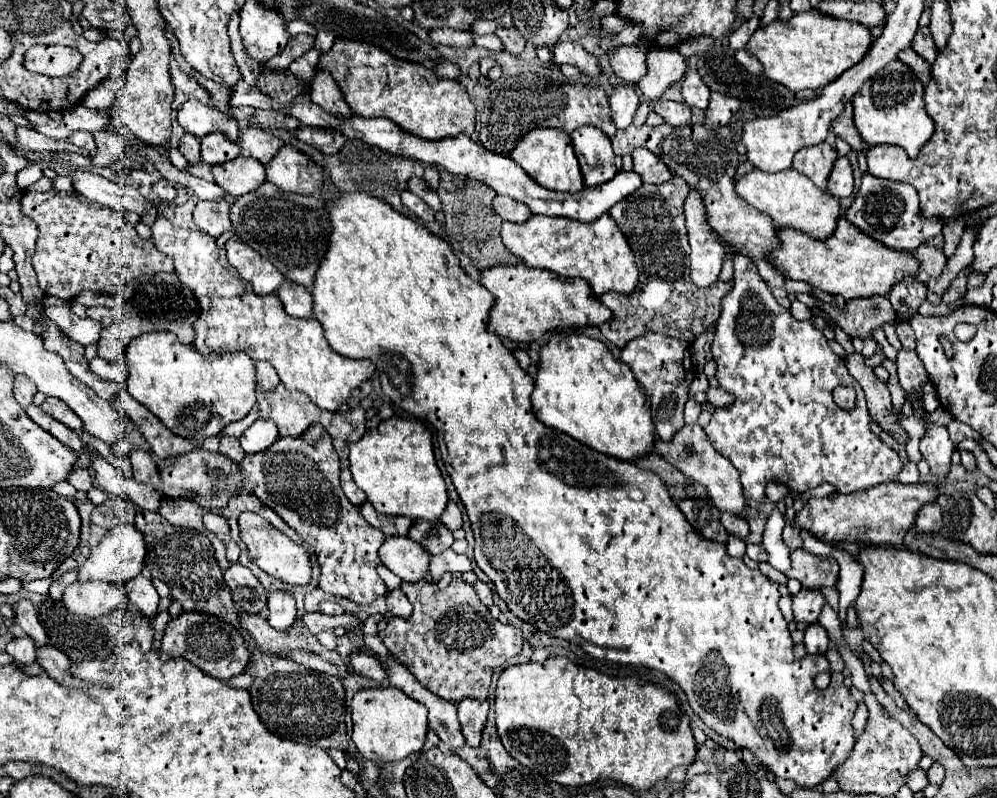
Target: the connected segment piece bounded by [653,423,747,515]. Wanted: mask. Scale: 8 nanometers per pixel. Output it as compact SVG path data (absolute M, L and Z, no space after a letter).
M699 423L695 425L685 425L671 441L659 441L655 439L655 451L667 461L671 463L673 467L677 467L685 477L691 477L695 481L699 481L701 485L707 487L711 499L715 501L715 505L721 509L721 511L729 511L729 513L737 513L737 515L743 515L743 509L745 509L745 493L743 493L743 487L739 483L739 473L737 469L731 465L731 461L727 461L721 453L717 453L711 443L707 441L703 429Z

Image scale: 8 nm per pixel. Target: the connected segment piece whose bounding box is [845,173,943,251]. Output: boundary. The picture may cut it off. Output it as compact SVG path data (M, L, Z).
M865 173L861 189L859 189L853 205L845 211L845 217L849 223L859 227L865 235L883 243L889 249L915 251L917 245L939 235L941 227L943 227L943 221L939 221L939 219L919 217L917 205L919 205L919 199L917 199L915 189L911 189L911 185L883 181L883 179L877 179L877 177L871 177Z

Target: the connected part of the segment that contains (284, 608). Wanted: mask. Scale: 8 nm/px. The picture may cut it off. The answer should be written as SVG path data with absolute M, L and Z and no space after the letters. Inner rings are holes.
M271 591L267 597L267 609L269 609L269 625L279 631L291 627L297 617L295 597L287 591Z

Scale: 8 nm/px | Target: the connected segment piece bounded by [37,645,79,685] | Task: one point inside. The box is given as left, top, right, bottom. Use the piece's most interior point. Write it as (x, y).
(56, 665)

